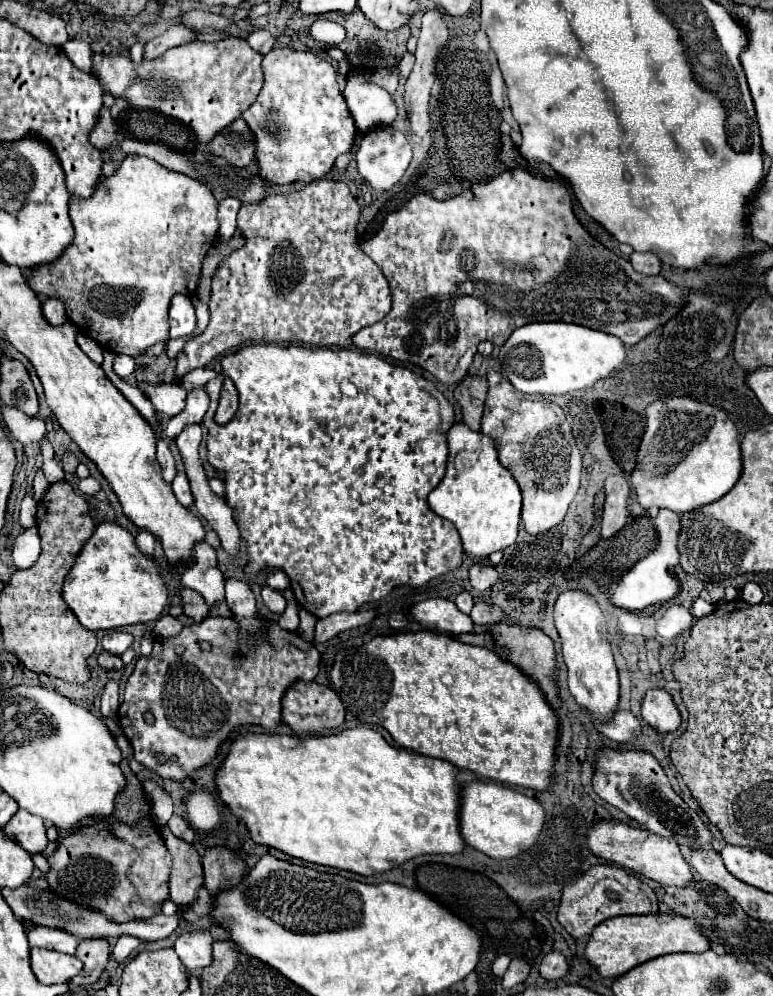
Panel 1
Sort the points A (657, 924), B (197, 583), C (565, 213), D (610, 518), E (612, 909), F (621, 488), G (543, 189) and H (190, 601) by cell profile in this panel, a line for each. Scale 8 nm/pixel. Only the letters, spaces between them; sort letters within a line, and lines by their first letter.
A
B
C G
D F
E
H

